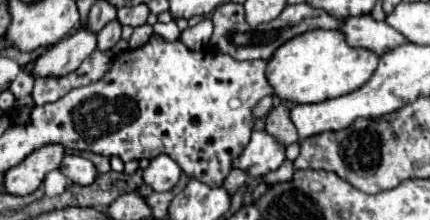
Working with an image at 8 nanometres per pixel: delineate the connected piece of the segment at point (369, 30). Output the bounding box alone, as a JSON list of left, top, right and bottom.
[338,16,406,56]

